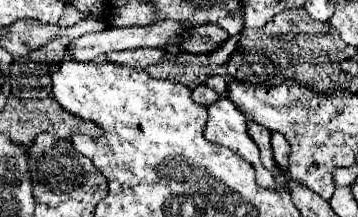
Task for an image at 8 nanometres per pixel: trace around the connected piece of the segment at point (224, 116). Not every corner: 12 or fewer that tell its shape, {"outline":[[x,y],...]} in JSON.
{"outline":[[221,96],[207,106],[205,140],[245,158],[264,189],[279,190],[247,134],[245,114]]}

